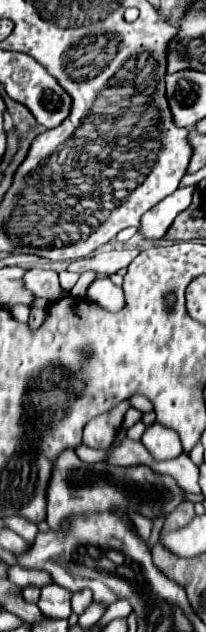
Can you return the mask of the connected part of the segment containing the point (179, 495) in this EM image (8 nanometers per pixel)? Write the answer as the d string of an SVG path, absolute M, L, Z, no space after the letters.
M73 449L59 455L49 487L47 487L47 523L53 531L71 515L93 515L105 511L135 511L149 519L167 517L179 503L185 503L185 491L179 487L177 479L171 475L155 473L149 465L109 465L109 463L85 463Z

